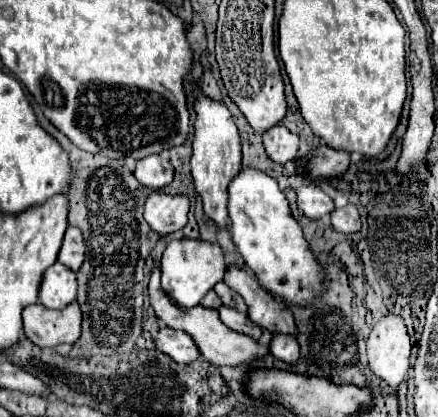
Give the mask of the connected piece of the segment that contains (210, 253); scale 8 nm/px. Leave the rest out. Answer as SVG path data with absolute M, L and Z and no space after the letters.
M179 239L171 241L161 259L161 285L165 293L181 307L189 309L199 305L199 301L211 291L225 275L225 257L219 245L207 241L193 241L193 239Z

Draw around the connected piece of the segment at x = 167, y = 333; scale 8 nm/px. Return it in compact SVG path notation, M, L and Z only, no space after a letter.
M169 327L159 329L159 333L155 337L155 345L159 351L169 355L177 363L191 363L199 357L199 351L197 351L197 345L193 343L193 339L189 339L187 333L175 331Z

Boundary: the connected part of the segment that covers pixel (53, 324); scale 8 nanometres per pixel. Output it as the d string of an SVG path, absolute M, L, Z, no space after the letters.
M35 303L25 307L23 325L25 337L41 349L61 343L73 345L81 335L81 309L77 303L71 303L65 309L53 311Z

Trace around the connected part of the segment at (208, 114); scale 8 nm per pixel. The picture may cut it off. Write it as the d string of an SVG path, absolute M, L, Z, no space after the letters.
M201 91L197 93L195 103L195 139L193 139L193 157L191 157L191 177L197 193L203 199L203 211L209 221L221 229L229 229L229 211L227 211L227 187L231 179L241 171L241 139L237 127L231 119L229 109L223 103L207 99Z

